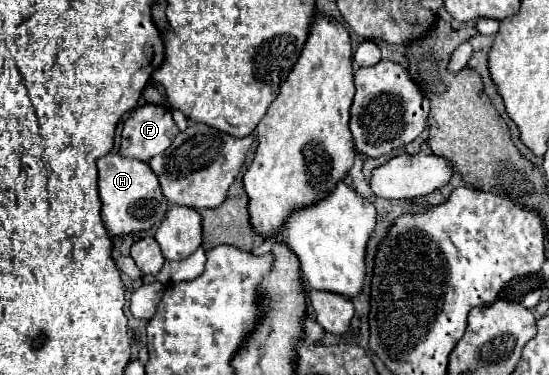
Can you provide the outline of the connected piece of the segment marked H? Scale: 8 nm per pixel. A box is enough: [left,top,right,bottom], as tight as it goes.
[97,153,169,235]

